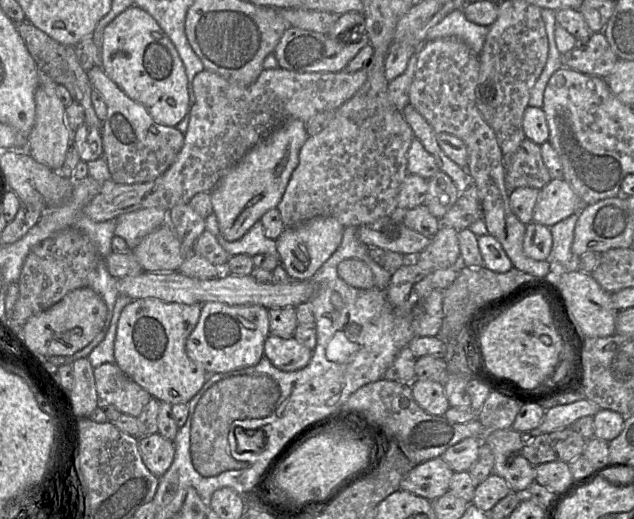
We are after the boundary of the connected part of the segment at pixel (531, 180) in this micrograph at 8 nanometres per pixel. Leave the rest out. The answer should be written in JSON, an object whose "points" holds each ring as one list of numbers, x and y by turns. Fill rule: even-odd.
{"points":[[525,138,511,157,506,172,506,187,513,191,519,187,542,189,551,181,545,166,541,147]]}

